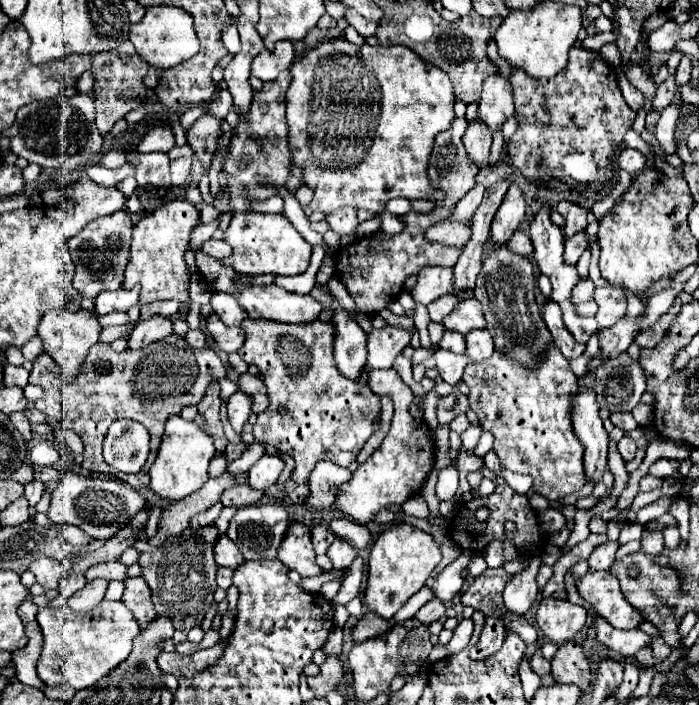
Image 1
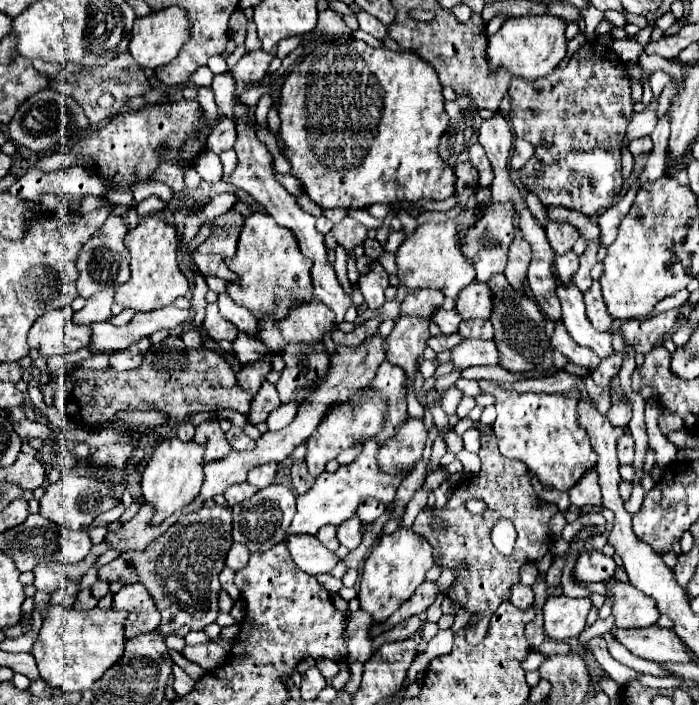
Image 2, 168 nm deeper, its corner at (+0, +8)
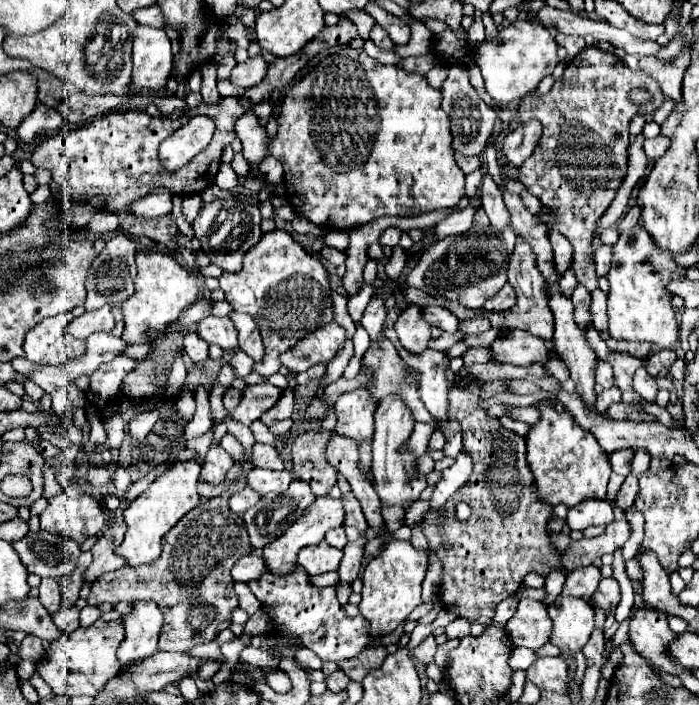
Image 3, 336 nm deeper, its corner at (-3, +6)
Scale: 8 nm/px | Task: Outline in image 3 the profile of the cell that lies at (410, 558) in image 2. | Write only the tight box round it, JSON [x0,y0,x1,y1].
[361,540,429,636]

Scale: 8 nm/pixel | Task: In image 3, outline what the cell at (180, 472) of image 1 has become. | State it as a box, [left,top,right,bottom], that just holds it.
[119,460,199,564]

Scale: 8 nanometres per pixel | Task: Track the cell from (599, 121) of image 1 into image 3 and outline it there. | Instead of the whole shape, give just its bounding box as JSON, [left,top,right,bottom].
[517,46,663,292]

